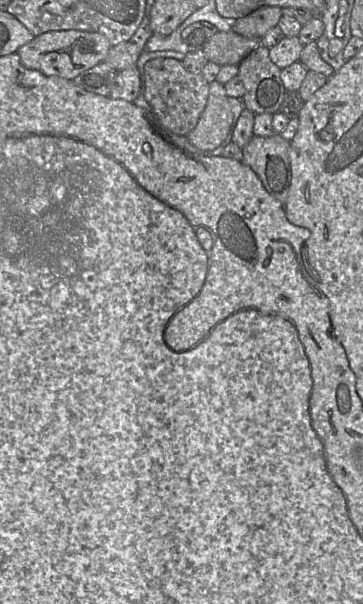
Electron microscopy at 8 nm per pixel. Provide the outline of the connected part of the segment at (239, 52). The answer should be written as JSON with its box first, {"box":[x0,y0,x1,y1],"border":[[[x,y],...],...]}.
{"box":[202,31,260,66],"border":[[[218,31],[202,51],[208,61],[219,66],[239,66],[241,61],[260,45],[260,40],[250,40],[233,31]]]}

